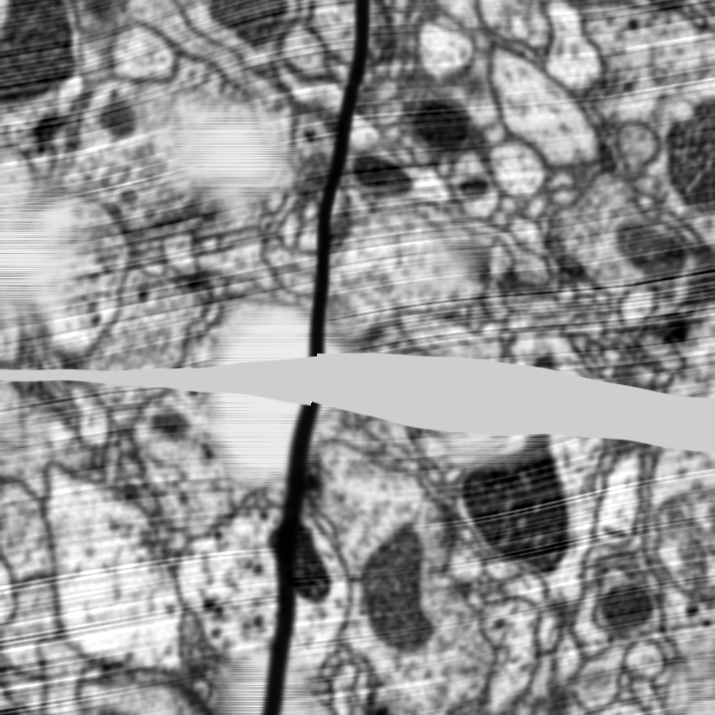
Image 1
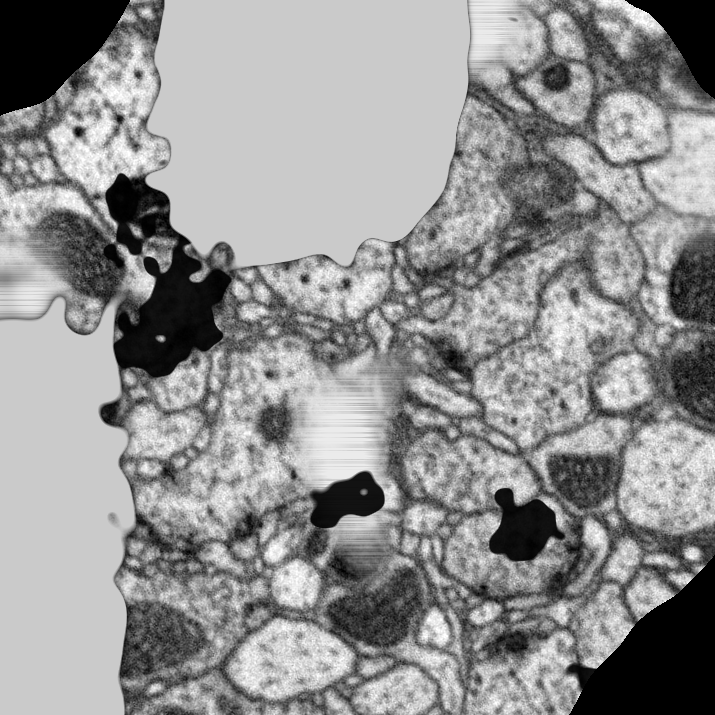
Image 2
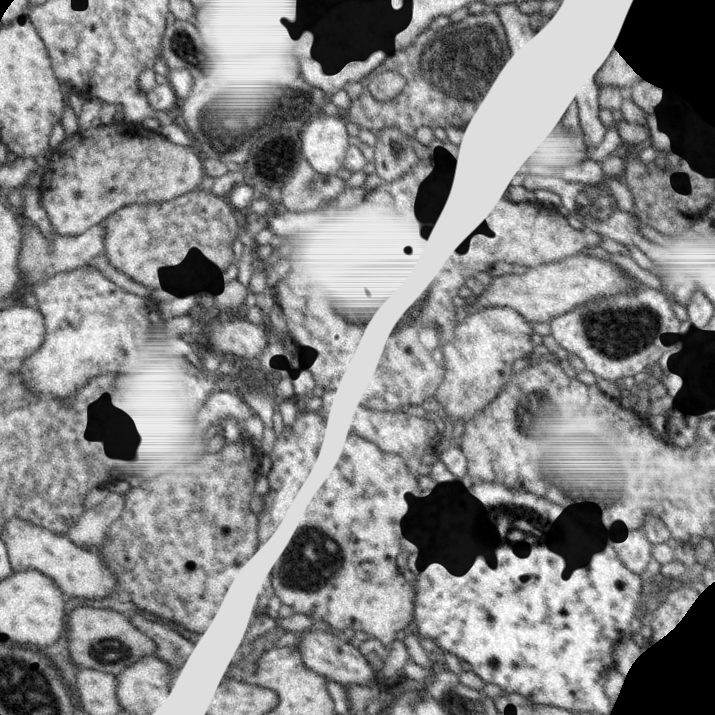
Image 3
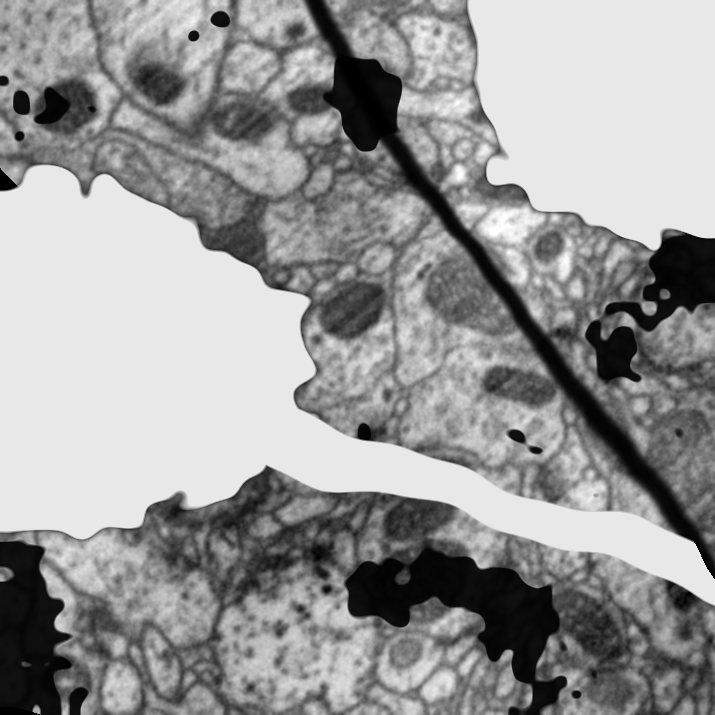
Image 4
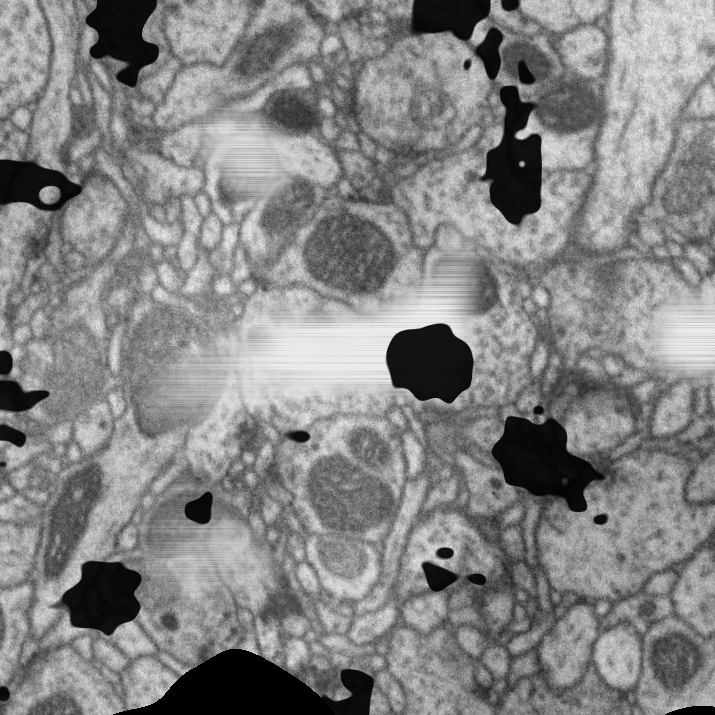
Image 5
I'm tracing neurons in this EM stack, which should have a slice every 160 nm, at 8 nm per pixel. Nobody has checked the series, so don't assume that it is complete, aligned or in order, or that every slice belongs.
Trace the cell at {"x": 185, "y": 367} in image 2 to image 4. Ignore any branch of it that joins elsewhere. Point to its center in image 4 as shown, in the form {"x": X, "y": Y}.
{"x": 507, "y": 405}

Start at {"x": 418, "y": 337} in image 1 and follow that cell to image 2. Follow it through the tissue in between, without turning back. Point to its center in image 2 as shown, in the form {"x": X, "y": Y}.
{"x": 145, "y": 430}

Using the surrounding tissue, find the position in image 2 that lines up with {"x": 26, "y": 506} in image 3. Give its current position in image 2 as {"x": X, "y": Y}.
{"x": 605, "y": 219}

